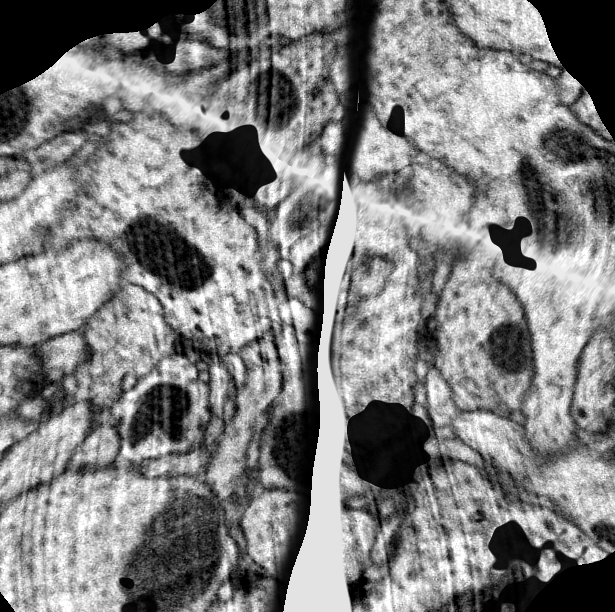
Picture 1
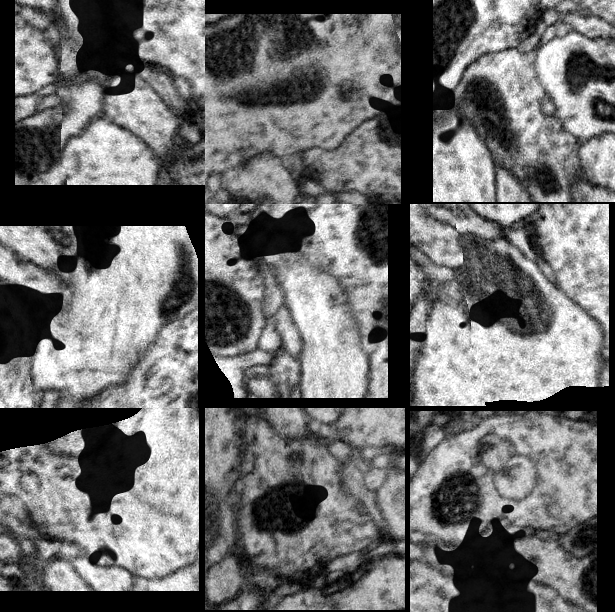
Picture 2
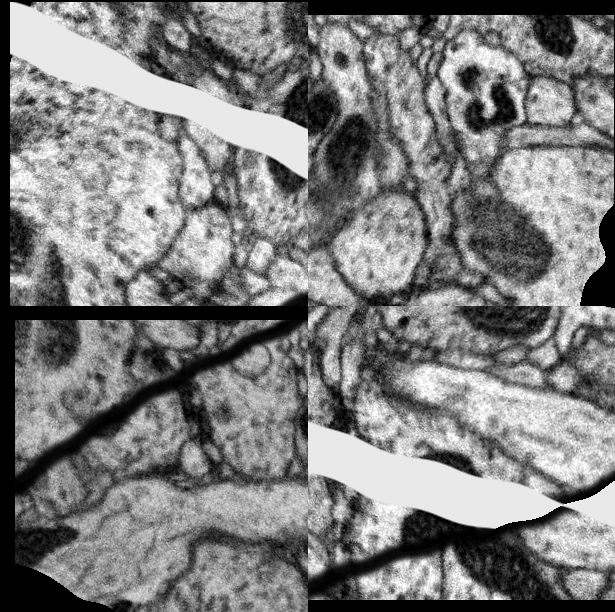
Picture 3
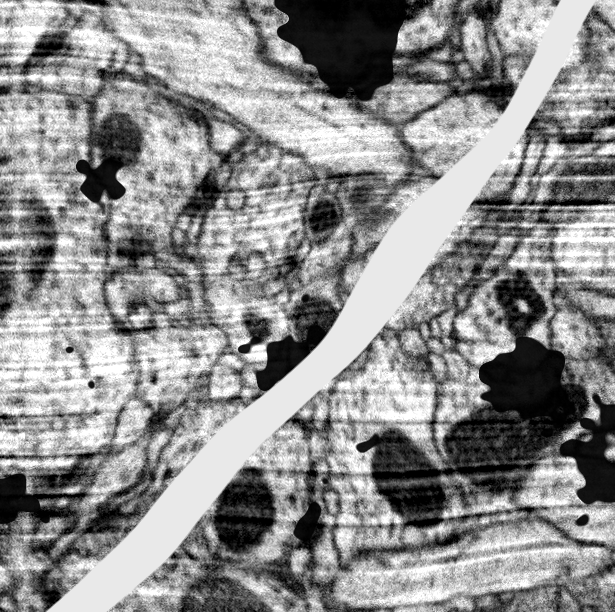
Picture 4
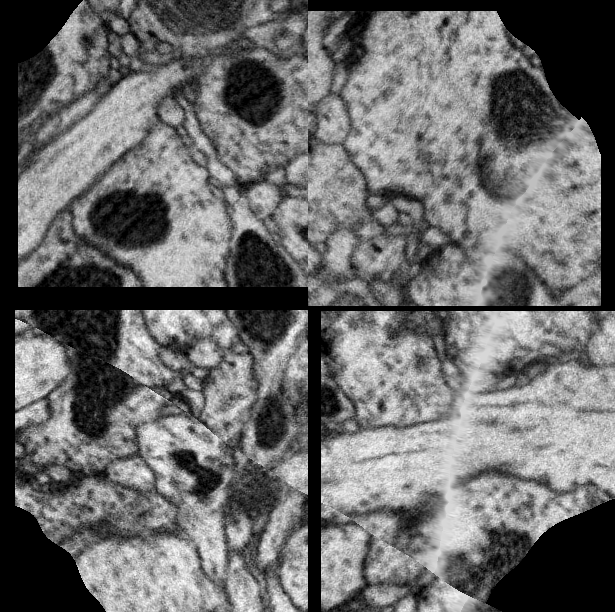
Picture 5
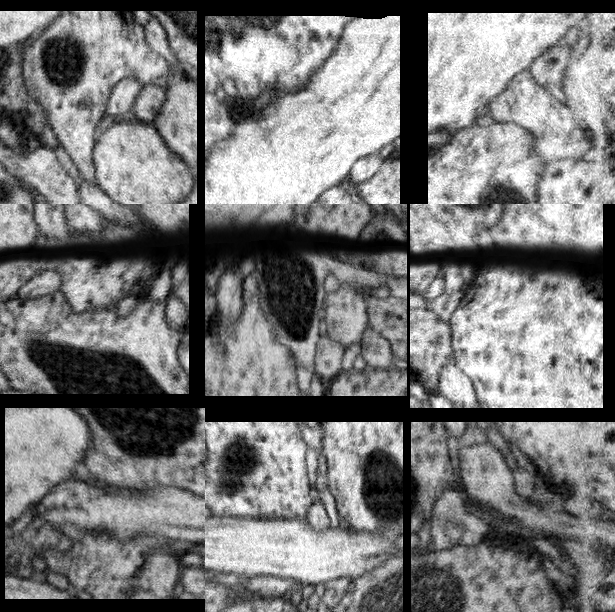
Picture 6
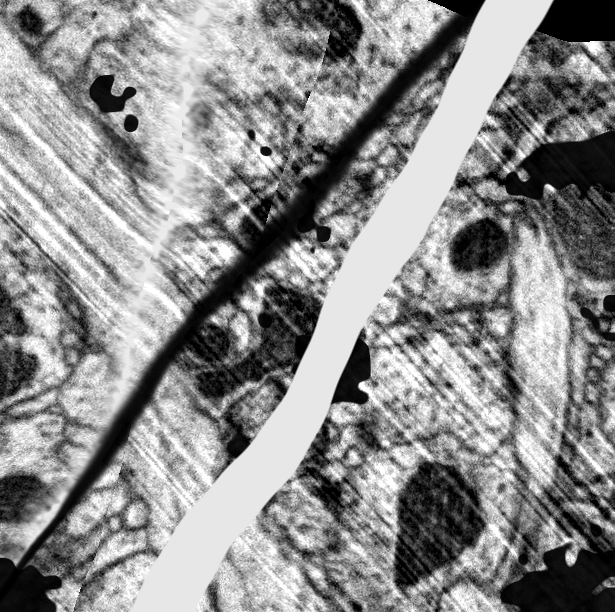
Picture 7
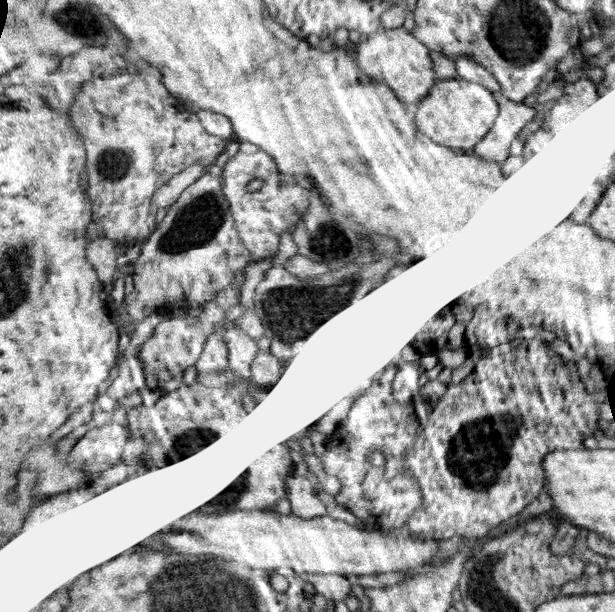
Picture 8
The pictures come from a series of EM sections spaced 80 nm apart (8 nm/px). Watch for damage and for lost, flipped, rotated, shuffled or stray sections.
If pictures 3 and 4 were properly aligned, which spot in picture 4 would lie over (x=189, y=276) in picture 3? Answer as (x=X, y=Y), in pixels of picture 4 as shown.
(x=158, y=339)

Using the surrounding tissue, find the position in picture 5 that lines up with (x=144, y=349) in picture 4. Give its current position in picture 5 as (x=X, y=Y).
(x=360, y=185)

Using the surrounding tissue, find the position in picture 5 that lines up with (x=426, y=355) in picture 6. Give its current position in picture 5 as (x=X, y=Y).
(x=326, y=171)

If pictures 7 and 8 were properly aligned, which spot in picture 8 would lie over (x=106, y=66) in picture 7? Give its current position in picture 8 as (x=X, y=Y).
(x=114, y=93)

